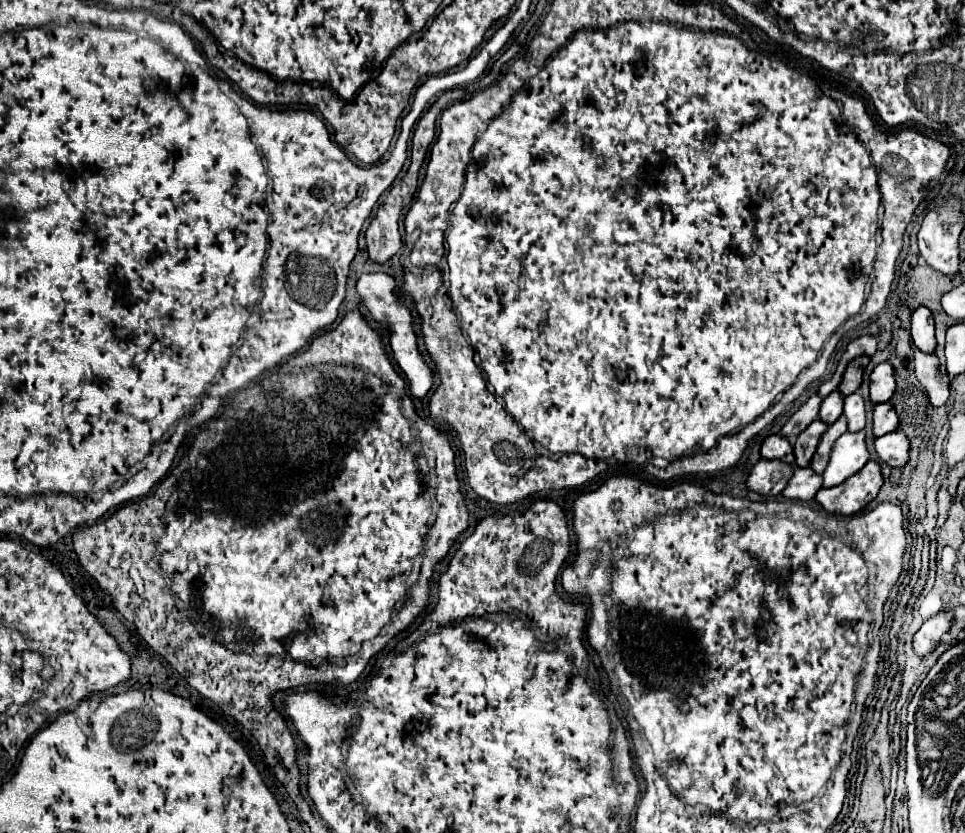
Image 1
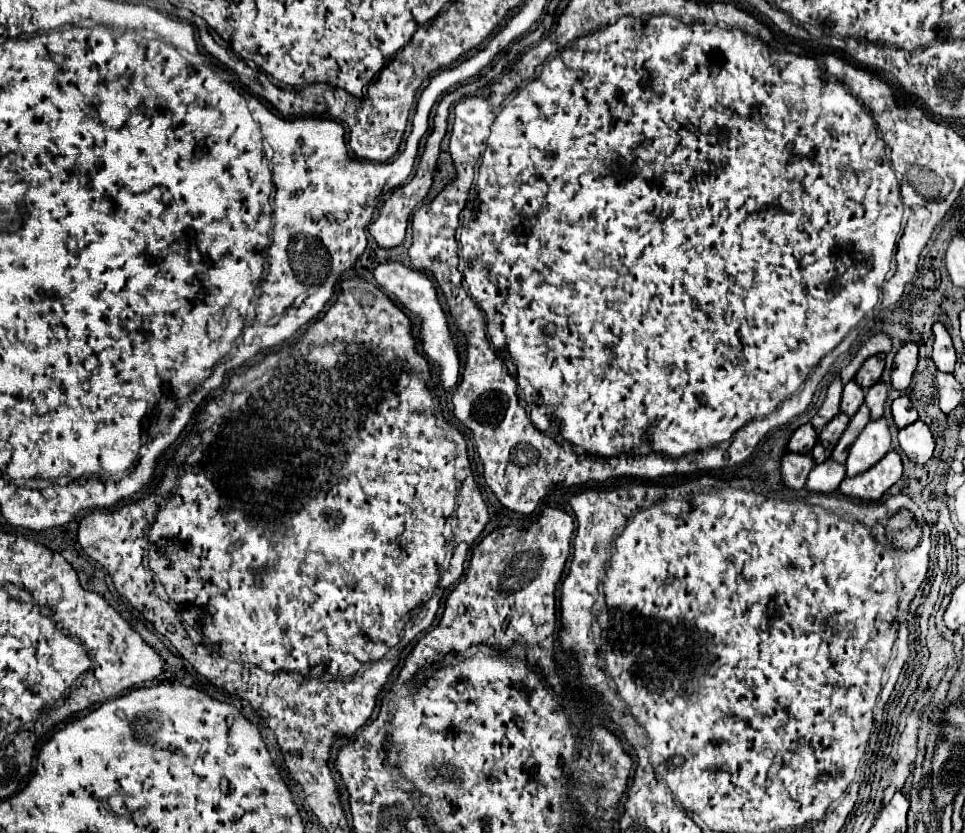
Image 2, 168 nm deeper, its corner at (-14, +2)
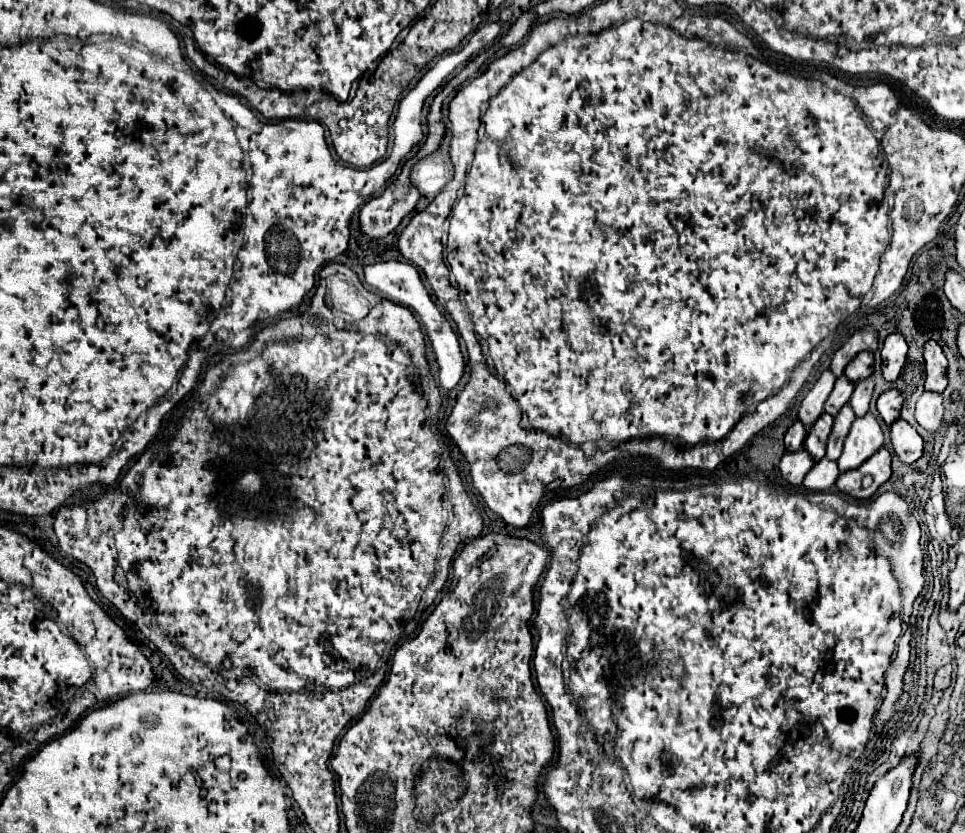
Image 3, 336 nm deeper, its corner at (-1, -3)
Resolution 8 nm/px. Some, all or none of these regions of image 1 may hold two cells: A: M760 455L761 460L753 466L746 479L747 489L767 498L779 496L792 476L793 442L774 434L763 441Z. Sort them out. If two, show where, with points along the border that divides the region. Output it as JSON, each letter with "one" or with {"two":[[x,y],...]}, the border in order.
{"A":{"two":[[761,459],[779,459],[792,466]]}}

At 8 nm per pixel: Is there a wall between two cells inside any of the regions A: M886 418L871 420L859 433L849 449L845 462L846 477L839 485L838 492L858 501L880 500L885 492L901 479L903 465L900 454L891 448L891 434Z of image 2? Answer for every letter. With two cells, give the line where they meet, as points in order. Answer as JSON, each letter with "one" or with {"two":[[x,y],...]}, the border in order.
{"A":{"two":[[891,449],[871,467],[846,477]]}}

